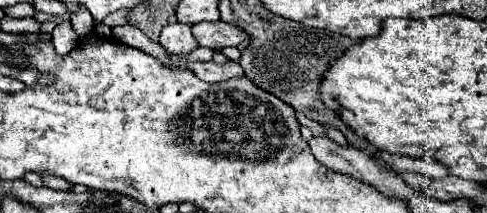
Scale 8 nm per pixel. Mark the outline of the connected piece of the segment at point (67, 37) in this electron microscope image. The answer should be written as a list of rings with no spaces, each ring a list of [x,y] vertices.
[[[62,21],[60,25],[54,27],[52,31],[52,43],[54,43],[54,49],[58,55],[68,55],[76,43],[78,43],[78,35],[74,33],[70,21]]]

